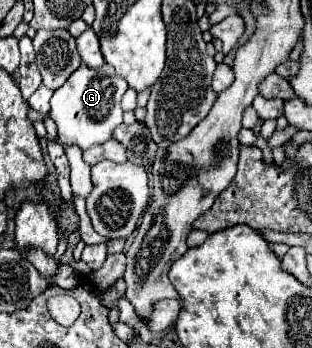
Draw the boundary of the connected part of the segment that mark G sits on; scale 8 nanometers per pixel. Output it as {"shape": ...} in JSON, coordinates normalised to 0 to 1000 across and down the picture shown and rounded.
{"shape":[[[260,187],[163,279],[163,319],[157,336],[183,359],[183,399],[202,422],[247,417],[260,434],[279,434],[298,417],[324,417],[362,394],[369,365],[394,353],[394,313],[388,279],[413,256],[407,233],[369,216],[362,193],[317,193],[285,198]]]}

